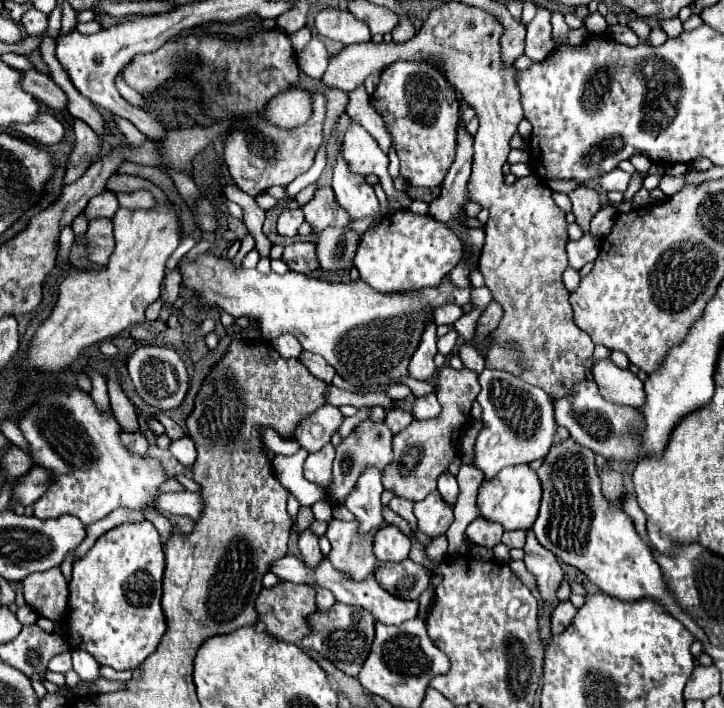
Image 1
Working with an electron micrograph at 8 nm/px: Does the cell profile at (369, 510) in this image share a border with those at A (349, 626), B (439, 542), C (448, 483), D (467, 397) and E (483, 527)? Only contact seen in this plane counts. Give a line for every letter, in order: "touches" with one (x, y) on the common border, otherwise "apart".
A: apart
B: apart
C: apart
D: touches (381, 480)
E: apart

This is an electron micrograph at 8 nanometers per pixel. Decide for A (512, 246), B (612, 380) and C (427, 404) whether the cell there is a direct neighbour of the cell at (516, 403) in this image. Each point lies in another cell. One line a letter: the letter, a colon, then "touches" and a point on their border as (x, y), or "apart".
A: touches (520, 378)
B: apart
C: apart

